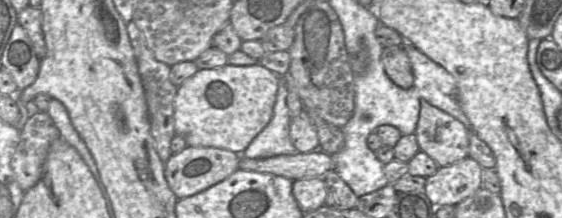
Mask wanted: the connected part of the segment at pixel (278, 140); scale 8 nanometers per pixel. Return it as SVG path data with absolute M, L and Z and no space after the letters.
M278 76L278 92L273 117L242 154L248 159L265 159L299 153L290 139L291 115L287 106L286 76Z

